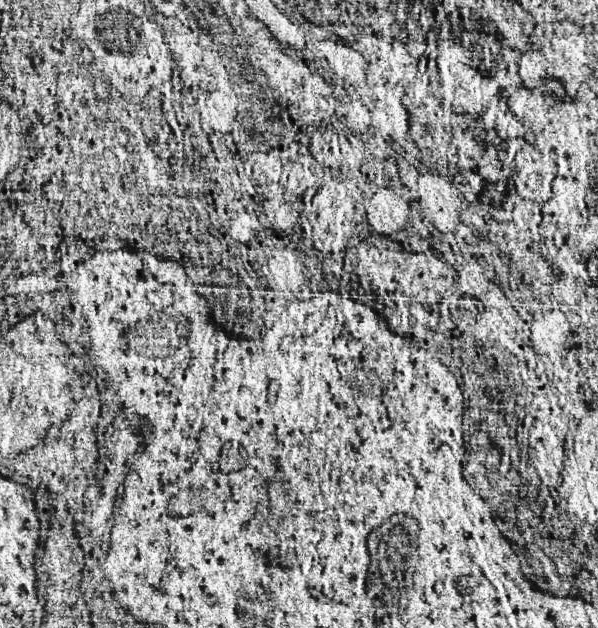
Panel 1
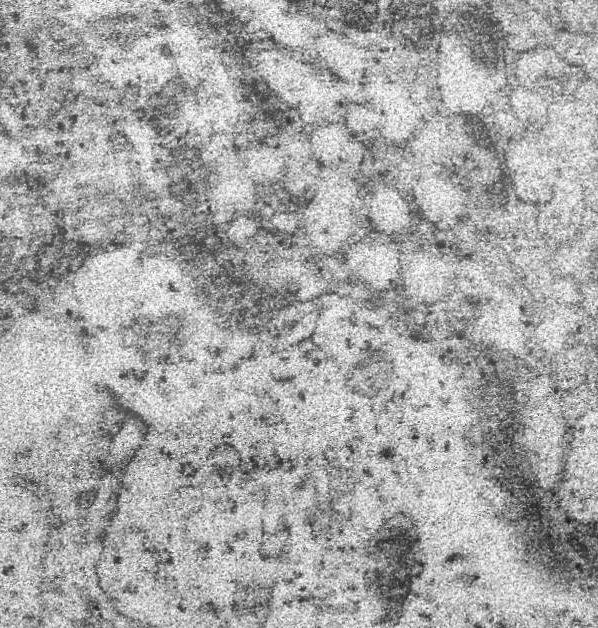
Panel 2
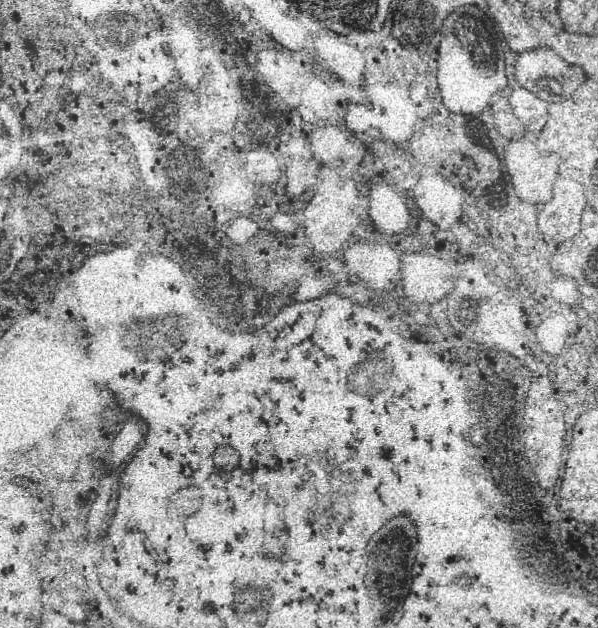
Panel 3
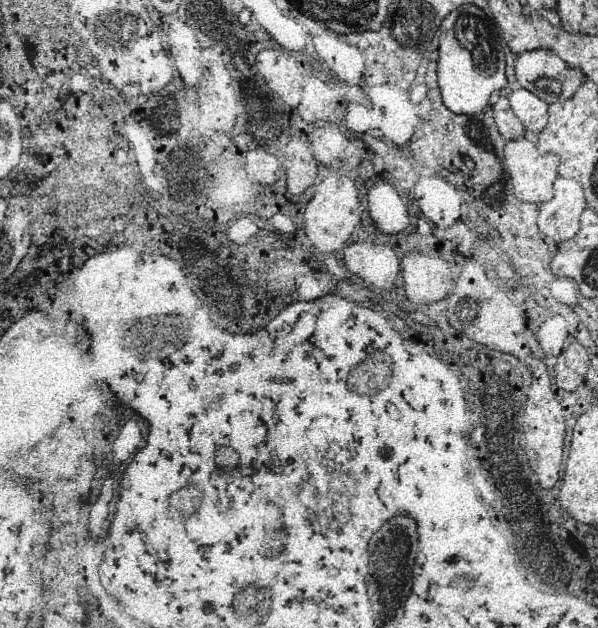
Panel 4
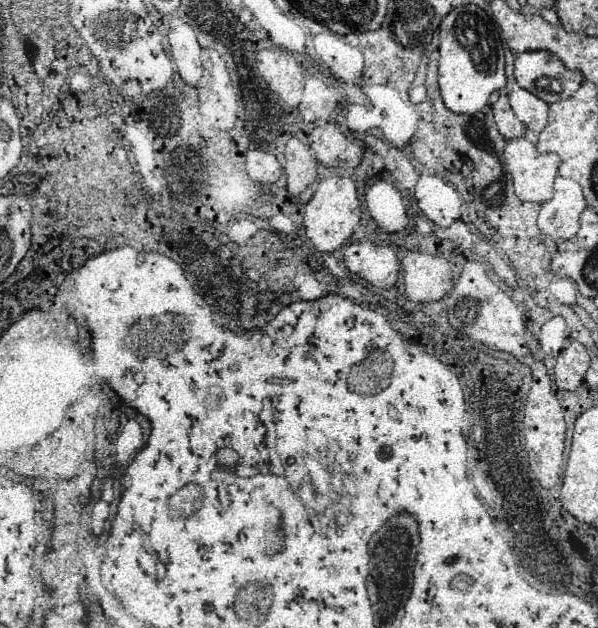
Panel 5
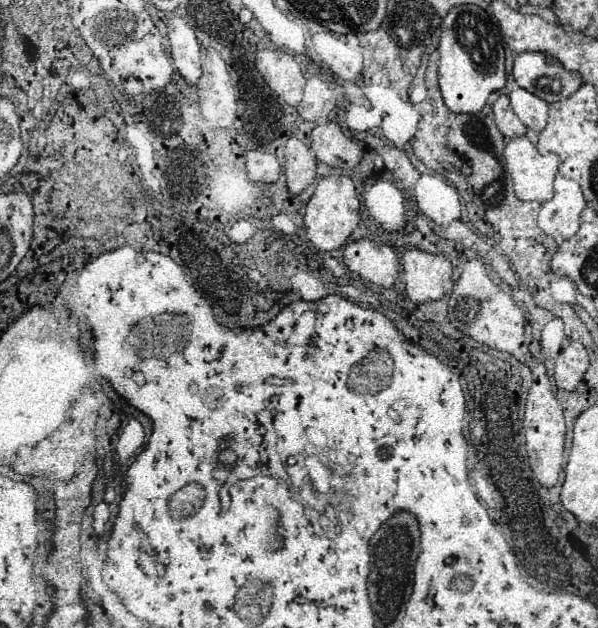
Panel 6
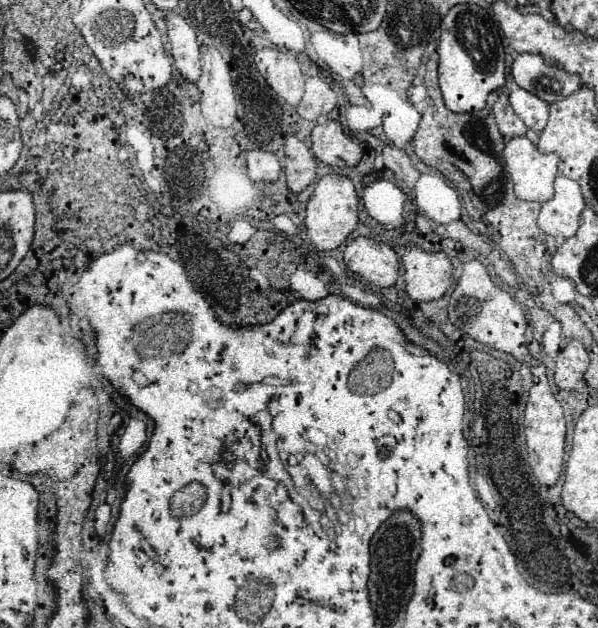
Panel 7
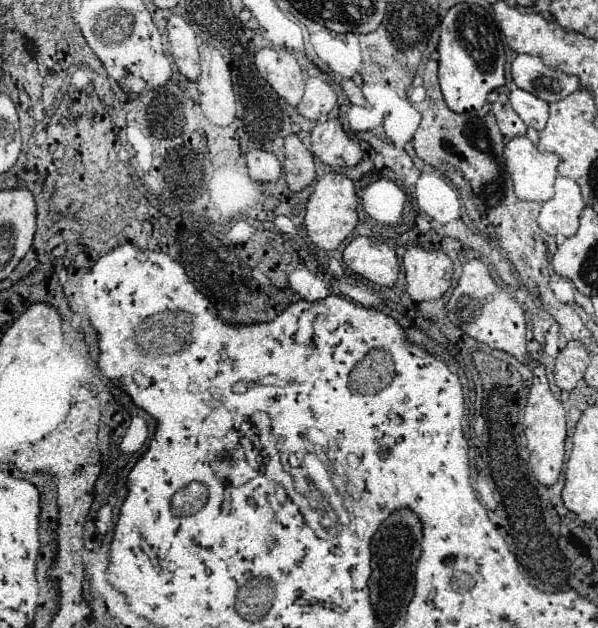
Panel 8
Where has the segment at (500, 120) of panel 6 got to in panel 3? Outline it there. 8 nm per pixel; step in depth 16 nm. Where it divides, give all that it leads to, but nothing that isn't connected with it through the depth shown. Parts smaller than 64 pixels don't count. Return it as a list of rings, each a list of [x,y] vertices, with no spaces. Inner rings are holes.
[[[500,96],[496,108],[494,108],[494,116],[496,116],[496,130],[502,138],[512,140],[512,138],[520,138],[524,136],[526,128],[520,124],[520,120],[516,120],[514,112],[510,110],[508,102],[504,96]]]

